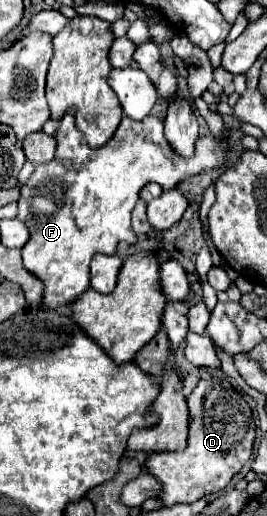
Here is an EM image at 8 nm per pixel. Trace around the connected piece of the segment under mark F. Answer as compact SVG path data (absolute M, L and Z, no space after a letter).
M67 114L61 120L59 130L55 132L57 138L57 152L55 158L47 164L39 164L27 184L21 188L19 198L19 220L27 224L31 230L31 242L23 246L23 264L27 270L33 270L35 276L45 282L45 296L43 306L47 310L57 310L77 296L81 296L89 288L89 260L93 254L115 254L119 242L135 244L137 236L131 230L131 212L139 198L139 192L145 184L157 182L163 188L175 188L183 180L197 176L205 170L221 168L229 160L229 140L227 134L223 138L215 138L213 134L201 134L195 142L195 154L191 158L179 156L163 134L163 116L149 114L143 122L123 118L117 132L111 136L107 144L101 148L91 148L87 138L77 130L75 118Z

